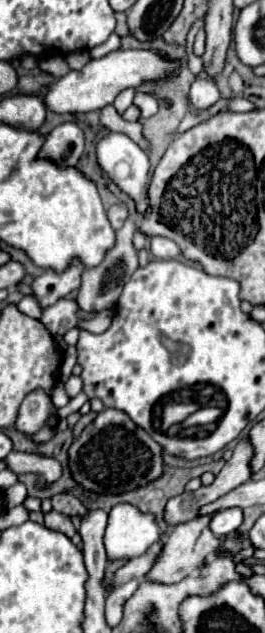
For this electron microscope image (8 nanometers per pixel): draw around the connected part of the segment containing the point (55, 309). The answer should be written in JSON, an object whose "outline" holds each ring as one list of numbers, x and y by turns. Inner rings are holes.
{"outline":[[61,298,61,300,57,300,57,304,45,308,45,312,39,320,49,328,49,332,53,332,53,336,61,338,67,330,71,330,79,324,77,312,79,312,77,300]]}

